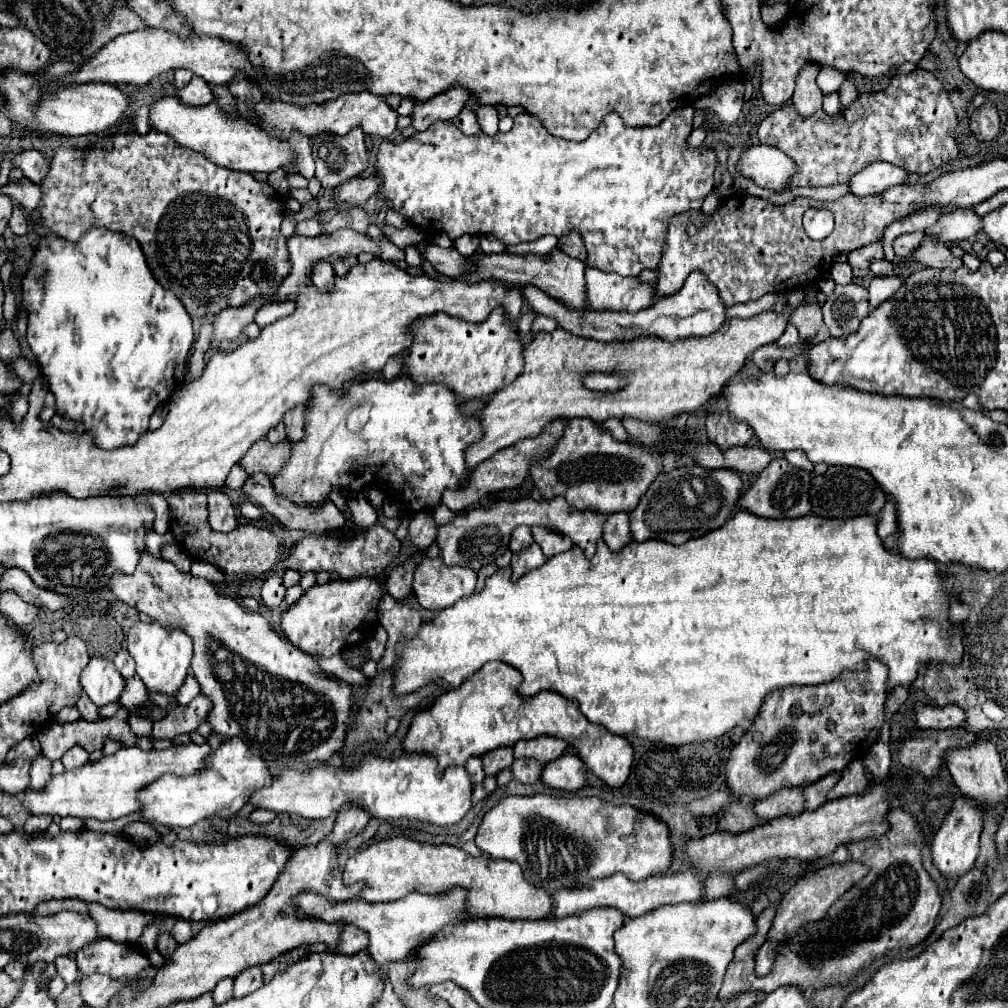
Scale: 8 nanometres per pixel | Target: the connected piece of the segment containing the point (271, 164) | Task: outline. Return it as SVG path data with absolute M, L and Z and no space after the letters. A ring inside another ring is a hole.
M162 98L152 104L150 126L156 126L160 132L172 136L180 146L204 152L212 162L230 170L270 174L282 166L290 166L296 160L296 154L286 140L276 140L258 126L222 114L214 102L206 106L184 106L178 98Z

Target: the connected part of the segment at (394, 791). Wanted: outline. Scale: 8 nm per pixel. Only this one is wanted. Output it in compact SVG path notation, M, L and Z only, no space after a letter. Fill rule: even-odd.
M410 754L410 756L402 756L398 760L382 760L382 758L374 758L368 756L364 758L354 770L344 772L344 770L336 770L336 768L328 768L328 766L320 766L314 770L306 770L306 772L298 772L298 770L284 770L280 774L280 778L276 778L272 782L272 786L268 788L260 788L254 792L252 796L252 804L256 808L266 808L266 810L274 810L278 814L282 812L292 812L304 818L328 818L332 812L338 812L344 804L362 804L364 808L368 808L368 812L372 816L378 818L414 818L414 820L422 820L422 822L432 822L438 826L448 826L448 824L456 824L464 818L464 814L472 808L472 782L480 784L484 780L484 768L482 768L482 758L474 756L468 760L468 772L464 766L450 766L440 770L436 764L436 756L434 754Z

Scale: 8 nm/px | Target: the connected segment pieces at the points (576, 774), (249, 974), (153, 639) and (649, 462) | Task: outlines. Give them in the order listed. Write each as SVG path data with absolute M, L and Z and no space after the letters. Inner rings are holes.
M564 754L554 762L548 762L542 780L552 786L552 788L562 788L562 790L580 790L586 784L586 764L580 756L576 754Z
M260 966L246 968L244 972L240 972L240 974L234 978L234 998L244 998L244 996L248 996L250 992L258 990L260 986L262 986Z
M150 620L150 622L136 622L128 634L128 652L136 660L136 672L144 680L148 690L174 694L188 676L188 666L192 662L192 640L182 630L166 630L168 626Z
M570 420L556 452L532 472L536 488L544 498L566 496L578 510L598 510L602 514L632 512L640 496L648 490L652 480L662 472L662 456L652 454L648 448L632 446L628 442L614 440L592 420Z

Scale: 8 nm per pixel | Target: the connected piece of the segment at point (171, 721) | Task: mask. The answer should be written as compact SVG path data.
M198 694L188 706L176 706L166 714L166 718L154 722L152 738L172 740L178 734L188 734L208 718L210 710L212 710L212 700L208 696Z

